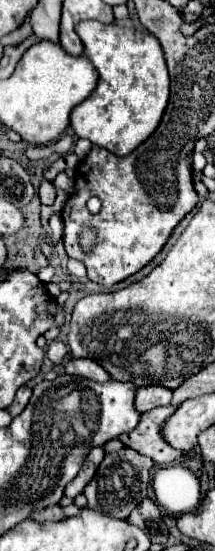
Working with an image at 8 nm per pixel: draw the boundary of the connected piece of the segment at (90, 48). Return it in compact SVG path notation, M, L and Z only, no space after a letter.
M82 21L76 27L76 33L80 35L86 51L84 55L94 63L94 67L100 73L96 89L90 93L90 97L76 105L70 113L70 127L78 137L90 139L94 145L100 145L116 155L128 155L132 149L136 149L140 143L144 143L160 123L160 117L166 109L168 95L170 95L170 79L168 79L168 69L166 69L166 59L162 53L162 47L158 39L150 33L140 33L140 37L126 29L118 27L114 23L104 25L98 21Z

